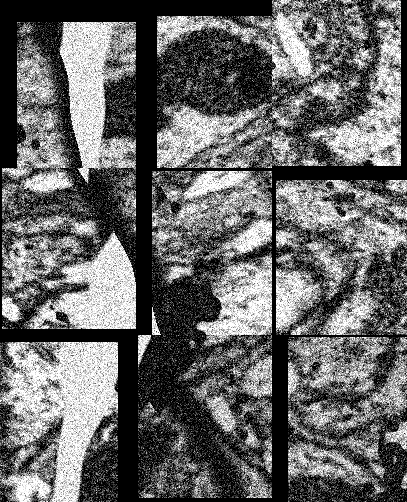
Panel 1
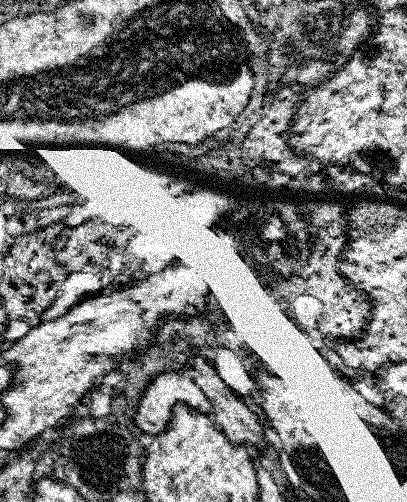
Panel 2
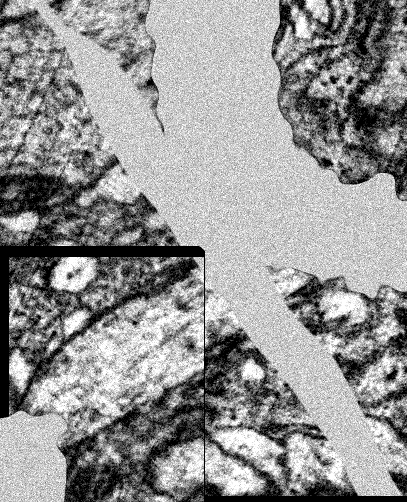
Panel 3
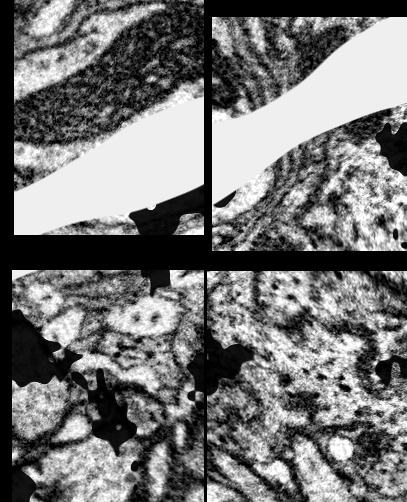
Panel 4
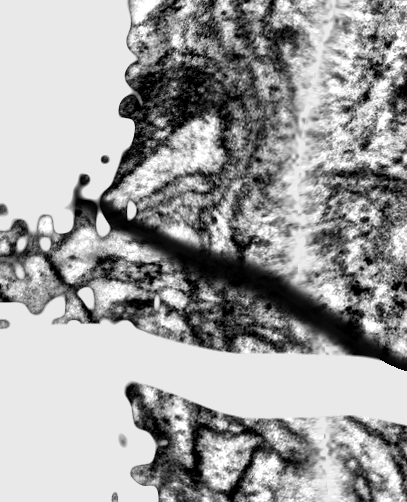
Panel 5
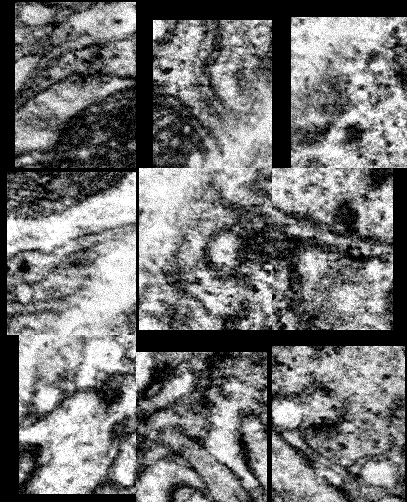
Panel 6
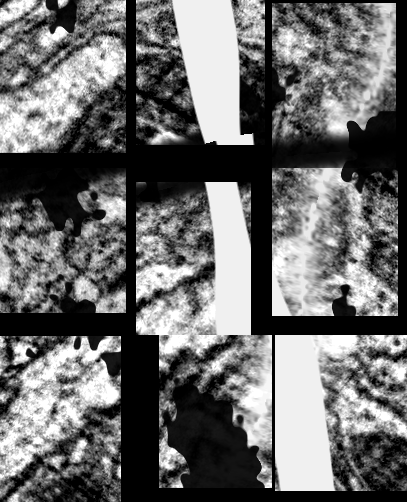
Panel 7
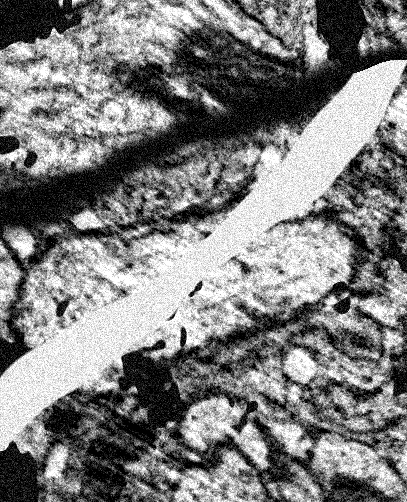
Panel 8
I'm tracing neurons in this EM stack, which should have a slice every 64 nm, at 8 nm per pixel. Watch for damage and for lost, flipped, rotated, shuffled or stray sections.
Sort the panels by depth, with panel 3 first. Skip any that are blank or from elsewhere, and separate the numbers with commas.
3, 8, 1, 7, 2, 6, 4, 5

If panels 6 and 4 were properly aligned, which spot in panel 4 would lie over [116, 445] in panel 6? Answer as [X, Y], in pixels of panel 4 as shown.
[146, 470]

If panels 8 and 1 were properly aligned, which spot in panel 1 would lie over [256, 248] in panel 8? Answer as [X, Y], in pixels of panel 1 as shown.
[223, 286]

